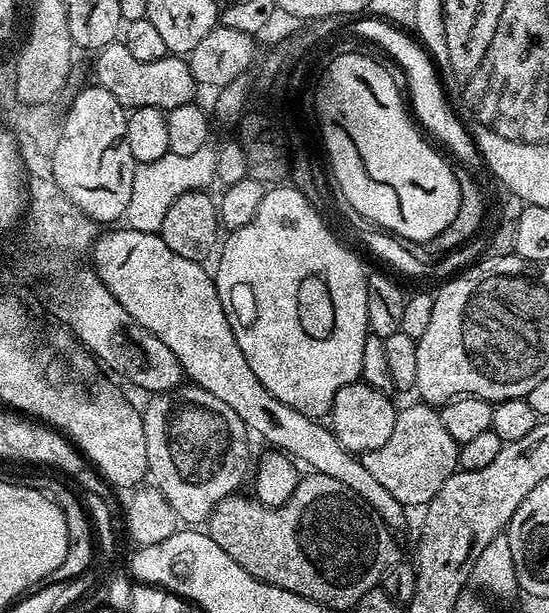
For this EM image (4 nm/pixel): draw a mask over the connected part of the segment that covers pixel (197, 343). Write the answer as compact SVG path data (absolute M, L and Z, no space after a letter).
M120 227L112 233L100 232L90 250L93 268L105 288L116 297L143 328L165 343L180 361L184 374L205 391L217 395L221 403L229 403L252 434L264 437L272 450L286 453L296 462L304 461L308 470L329 475L337 483L345 483L366 502L392 531L407 525L408 506L402 505L356 454L346 449L322 420L312 419L301 411L293 411L277 395L273 395L253 375L253 367L241 355L233 327L221 307L215 278L193 259L182 258L171 251L158 233L146 233Z

